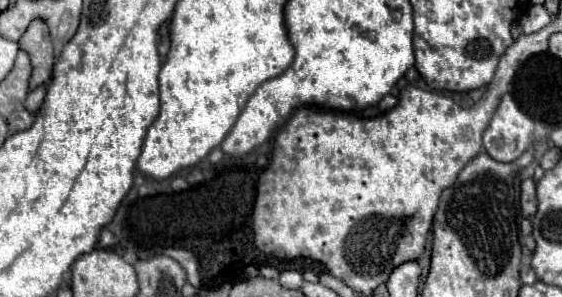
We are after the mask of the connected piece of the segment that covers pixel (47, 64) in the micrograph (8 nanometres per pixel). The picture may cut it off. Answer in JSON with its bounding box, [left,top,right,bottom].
[19,19,55,89]

